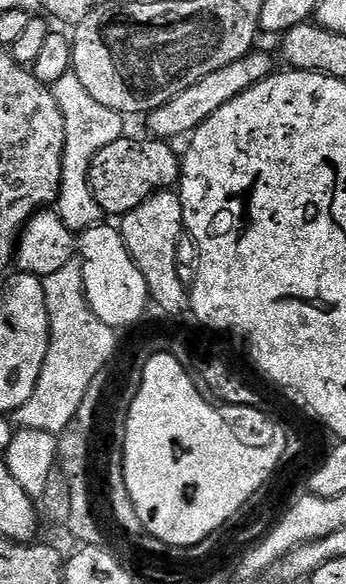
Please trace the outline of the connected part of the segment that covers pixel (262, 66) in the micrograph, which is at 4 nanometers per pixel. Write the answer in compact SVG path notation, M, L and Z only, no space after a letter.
M260 48L253 49L244 58L234 60L234 64L226 64L226 68L218 68L218 72L210 72L210 76L202 76L202 80L198 80L198 84L190 84L190 88L186 88L186 92L178 92L178 96L174 96L174 100L170 100L162 108L153 110L146 118L149 130L147 133L156 140L173 140L172 138L180 137L183 139L198 129L207 118L214 116L214 112L218 112L218 108L222 108L222 104L234 100L254 84L266 80L273 72L271 56L263 54Z

